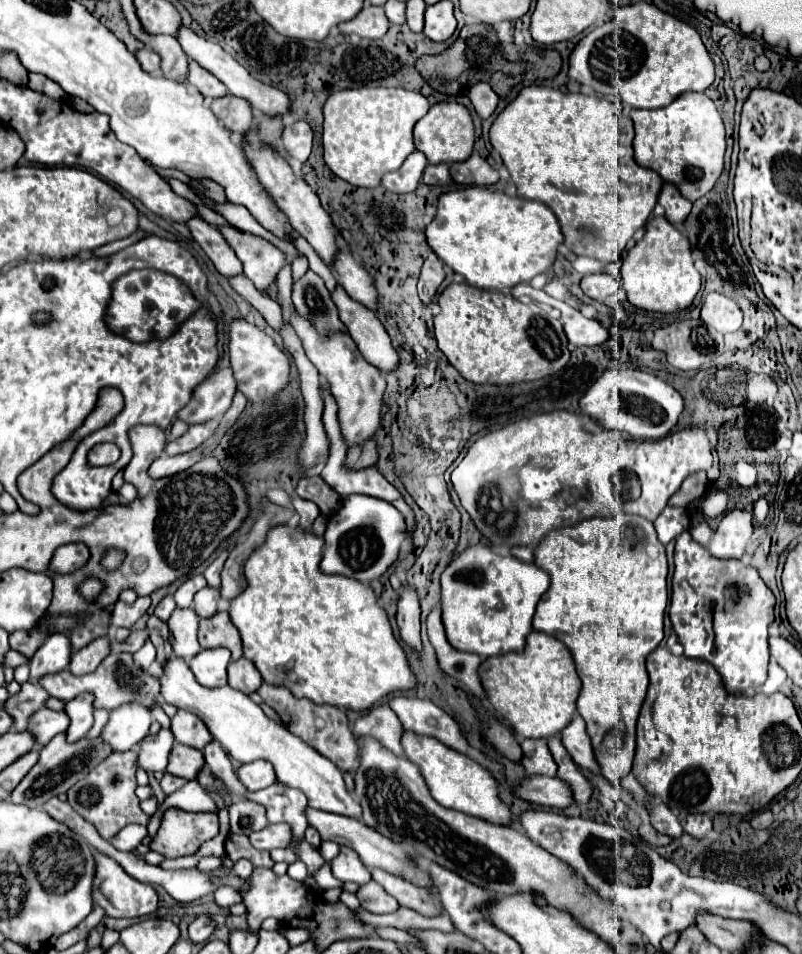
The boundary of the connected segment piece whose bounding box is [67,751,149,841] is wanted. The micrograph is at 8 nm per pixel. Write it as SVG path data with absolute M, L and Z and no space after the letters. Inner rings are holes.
M133 751L109 755L67 791L69 805L79 811L79 815L83 815L91 825L95 825L99 835L107 841L129 823L147 825L149 821L149 817L139 809L139 797L135 795L135 769L137 767L133 767Z

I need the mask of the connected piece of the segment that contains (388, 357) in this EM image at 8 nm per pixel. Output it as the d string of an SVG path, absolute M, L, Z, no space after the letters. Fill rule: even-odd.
M335 287L331 293L331 299L339 311L339 319L347 327L349 335L353 337L355 345L359 347L361 355L379 367L381 371L391 371L397 367L399 357L391 345L391 339L377 319L377 315L365 307L363 303L349 299L343 287Z

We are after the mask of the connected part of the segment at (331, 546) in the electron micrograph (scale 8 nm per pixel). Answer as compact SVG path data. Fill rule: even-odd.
M347 495L339 511L329 519L325 531L321 571L345 575L361 583L371 583L373 579L379 579L397 561L403 539L403 515L391 503L369 495Z

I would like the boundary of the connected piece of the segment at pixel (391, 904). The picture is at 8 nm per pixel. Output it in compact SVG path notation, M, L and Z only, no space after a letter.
M377 881L361 885L355 895L361 903L361 909L369 913L393 913L399 909L399 903Z

